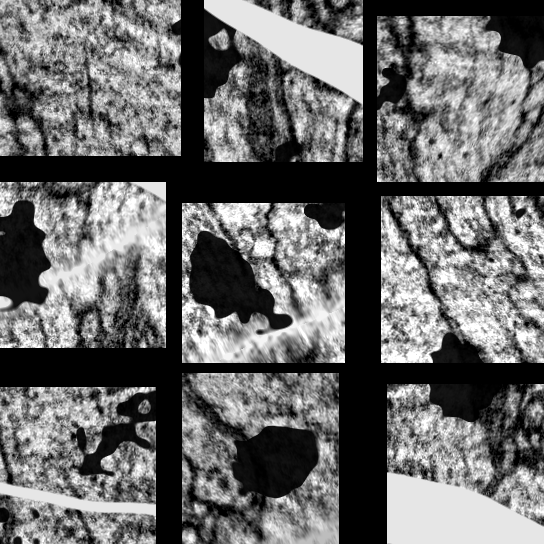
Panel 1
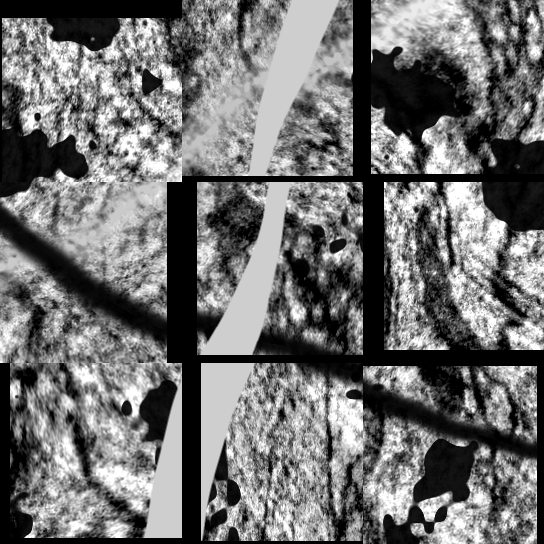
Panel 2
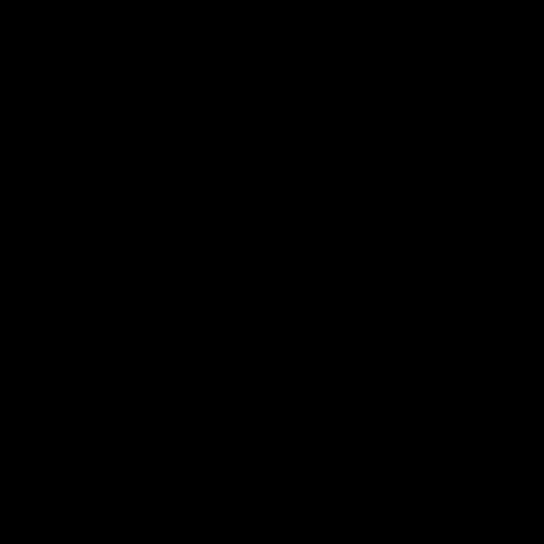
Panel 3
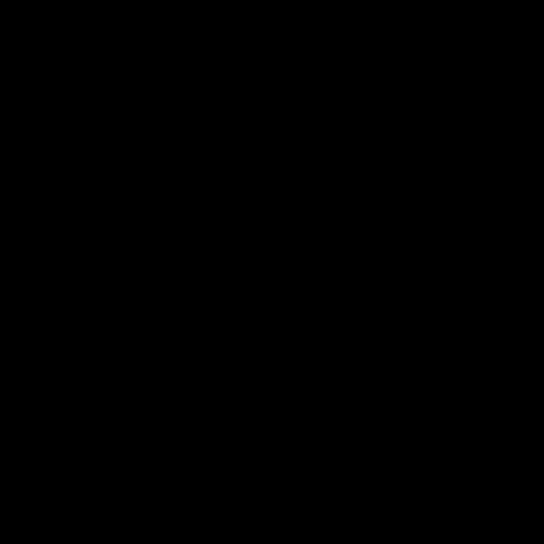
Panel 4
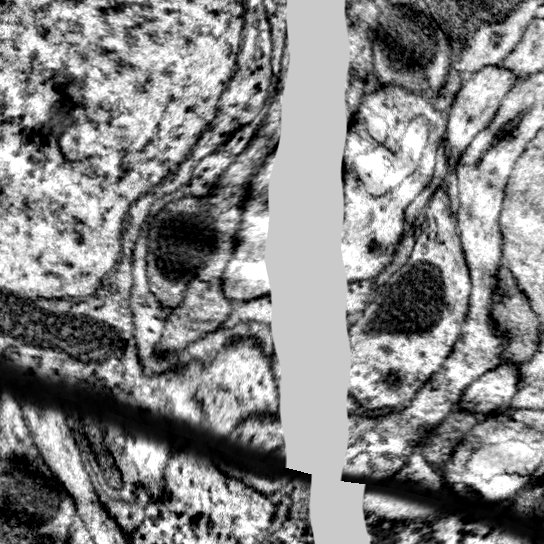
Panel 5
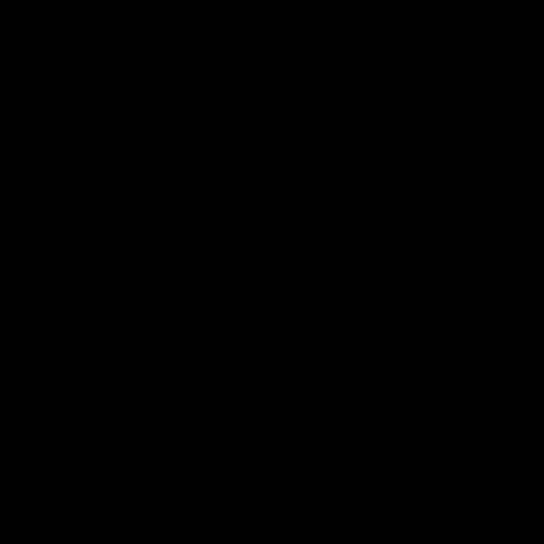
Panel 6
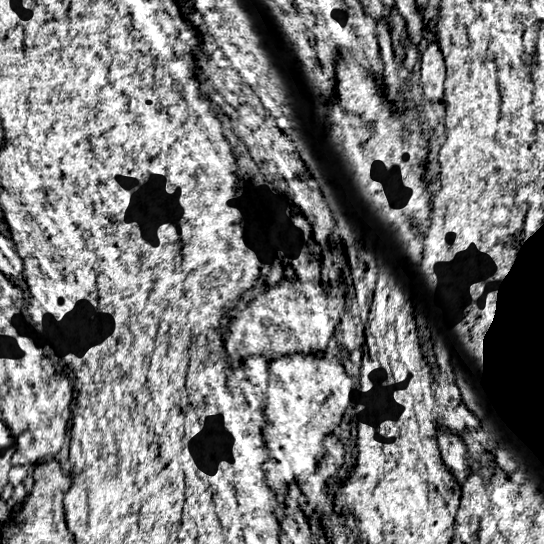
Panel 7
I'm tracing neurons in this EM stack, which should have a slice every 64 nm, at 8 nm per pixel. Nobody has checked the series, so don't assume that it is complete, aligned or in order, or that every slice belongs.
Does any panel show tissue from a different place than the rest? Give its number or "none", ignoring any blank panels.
5

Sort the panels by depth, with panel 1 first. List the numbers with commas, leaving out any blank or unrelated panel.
1, 7, 2

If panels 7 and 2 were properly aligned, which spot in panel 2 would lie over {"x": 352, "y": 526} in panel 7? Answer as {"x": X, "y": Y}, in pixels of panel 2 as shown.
{"x": 370, "y": 508}

